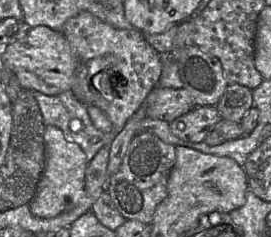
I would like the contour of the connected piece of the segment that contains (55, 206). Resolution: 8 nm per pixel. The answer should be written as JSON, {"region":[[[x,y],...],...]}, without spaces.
{"region":[[[46,126],[44,132],[45,163],[36,193],[30,201],[31,213],[39,218],[52,218],[72,209],[84,194],[87,159],[81,147],[66,139],[55,126]]]}

